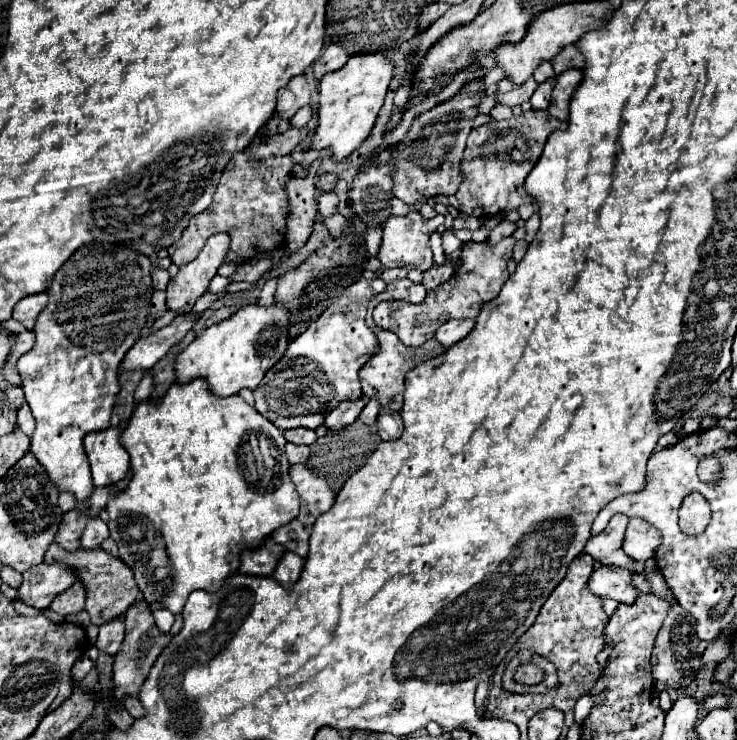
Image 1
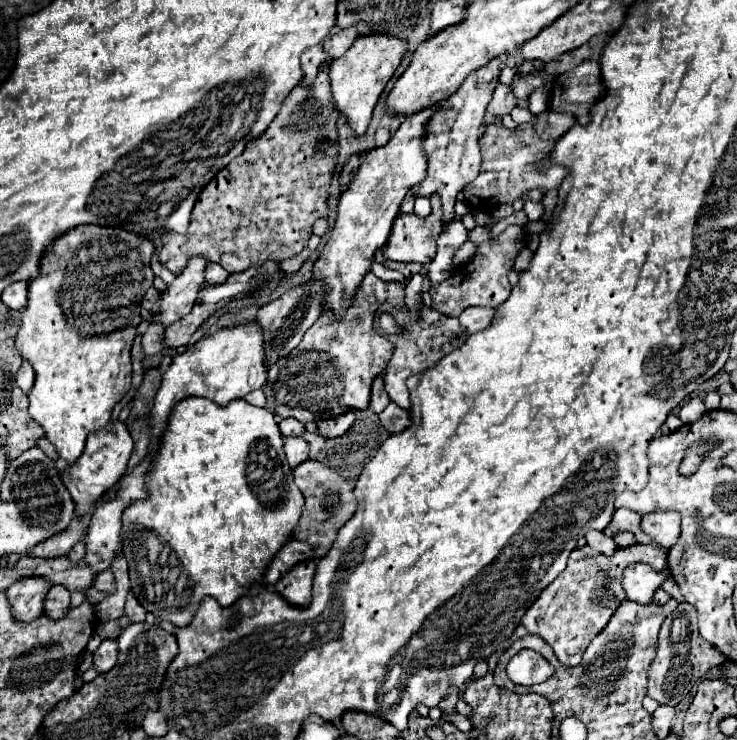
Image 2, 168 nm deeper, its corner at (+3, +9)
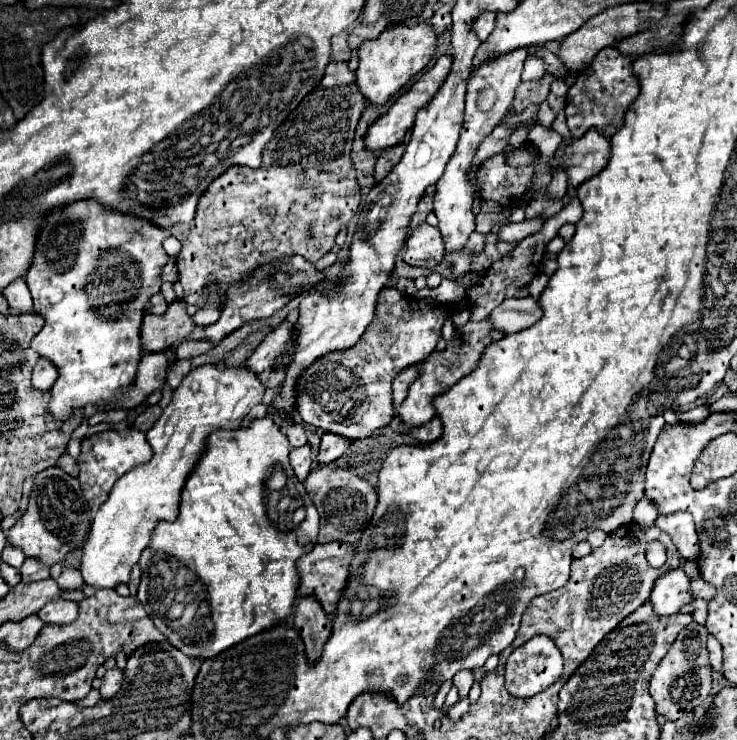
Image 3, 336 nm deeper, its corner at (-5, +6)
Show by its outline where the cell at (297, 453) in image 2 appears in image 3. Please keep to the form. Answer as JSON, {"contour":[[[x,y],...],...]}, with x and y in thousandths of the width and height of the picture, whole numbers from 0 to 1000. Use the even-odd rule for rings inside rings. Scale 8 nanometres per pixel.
{"contour":[[[421,600],[407,603],[407,605],[396,605],[393,608],[393,627],[399,632],[399,641],[407,651],[415,649],[415,643],[421,641],[423,632],[423,611],[421,611]]]}

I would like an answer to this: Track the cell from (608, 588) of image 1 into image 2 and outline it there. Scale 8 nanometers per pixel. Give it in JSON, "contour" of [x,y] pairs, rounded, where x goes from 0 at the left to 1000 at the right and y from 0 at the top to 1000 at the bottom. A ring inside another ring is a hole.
{"contour":[[[860,761],[858,766],[852,766],[852,772],[847,772],[847,796],[852,809],[868,815],[868,818],[879,818],[887,809],[887,801],[898,793],[898,788],[909,780],[909,772],[890,772],[882,764],[874,761]]]}

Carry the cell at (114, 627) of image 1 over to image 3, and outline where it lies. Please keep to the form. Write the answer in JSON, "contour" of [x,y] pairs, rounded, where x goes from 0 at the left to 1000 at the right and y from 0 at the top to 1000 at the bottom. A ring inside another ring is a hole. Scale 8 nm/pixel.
{"contour":[[[157,900],[152,905],[147,905],[141,911],[141,916],[136,919],[136,938],[138,943],[152,943],[160,932],[163,932],[163,924],[166,924],[166,905]]]}

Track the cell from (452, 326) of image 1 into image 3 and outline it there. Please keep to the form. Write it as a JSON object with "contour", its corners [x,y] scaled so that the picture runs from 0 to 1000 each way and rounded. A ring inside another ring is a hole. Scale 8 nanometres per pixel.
{"contour":[[[716,400],[684,405],[673,419],[668,419],[668,427],[662,427],[662,432],[668,435],[668,441],[673,441],[673,446],[695,451],[722,441],[727,432],[733,432],[733,427],[735,419],[730,416],[727,403]]]}

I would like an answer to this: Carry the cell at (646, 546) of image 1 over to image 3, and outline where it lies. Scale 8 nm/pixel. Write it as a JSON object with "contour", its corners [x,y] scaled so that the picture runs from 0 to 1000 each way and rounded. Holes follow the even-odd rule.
{"contour":[[[915,692],[906,697],[893,697],[890,711],[912,727],[912,732],[917,735],[917,741],[928,757],[944,757],[947,754],[950,738],[947,738],[947,722],[942,716],[939,695]]]}

